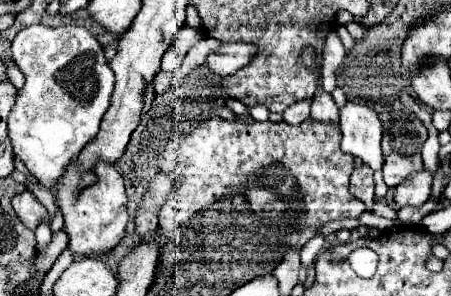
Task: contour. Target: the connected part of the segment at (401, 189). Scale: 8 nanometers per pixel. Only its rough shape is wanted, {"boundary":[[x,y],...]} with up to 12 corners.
{"boundary":[[423,168],[395,188],[397,206],[429,200],[433,174]]}

